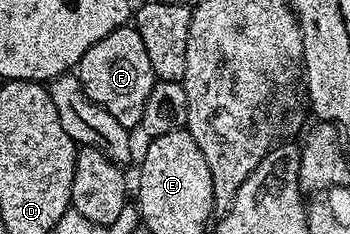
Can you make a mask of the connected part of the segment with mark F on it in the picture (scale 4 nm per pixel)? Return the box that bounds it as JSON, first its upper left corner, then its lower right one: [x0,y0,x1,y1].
[75,26,158,130]

